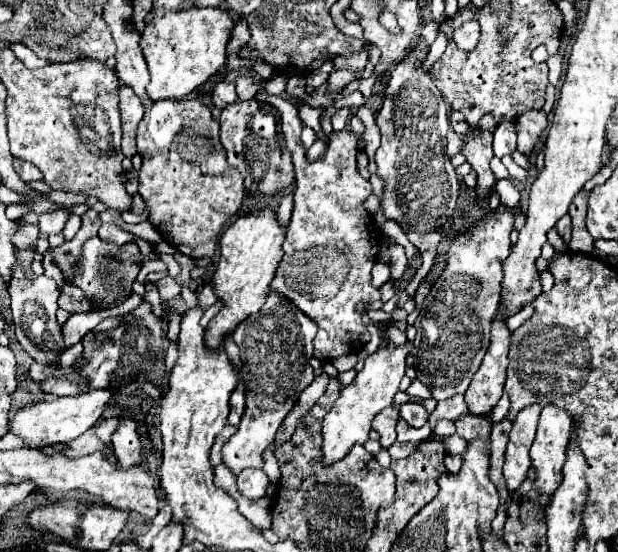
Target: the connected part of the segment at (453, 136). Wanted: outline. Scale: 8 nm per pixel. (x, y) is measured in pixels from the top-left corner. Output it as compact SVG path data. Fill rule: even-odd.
M453 129L447 131L447 153L449 153L449 155L455 155L455 153L461 151L461 143L463 143L461 139L463 139L463 137L457 135L457 133L453 133Z

